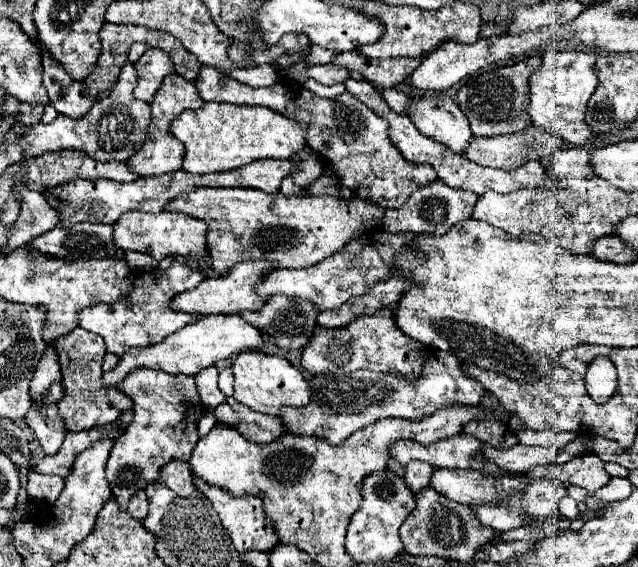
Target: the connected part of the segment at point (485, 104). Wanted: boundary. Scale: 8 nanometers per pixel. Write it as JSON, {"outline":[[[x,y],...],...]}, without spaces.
{"outline":[[[534,54],[522,62],[516,62],[512,66],[502,66],[496,70],[480,72],[480,74],[472,76],[458,90],[456,102],[458,102],[460,110],[466,114],[474,136],[490,138],[490,136],[502,136],[502,134],[510,134],[510,132],[522,132],[532,124],[532,120],[526,112],[528,102],[530,102],[528,78],[530,78],[532,70],[536,70],[536,66],[540,66],[538,54]]]}

